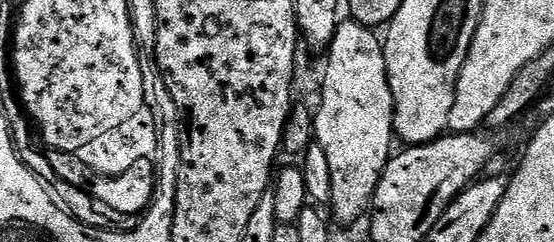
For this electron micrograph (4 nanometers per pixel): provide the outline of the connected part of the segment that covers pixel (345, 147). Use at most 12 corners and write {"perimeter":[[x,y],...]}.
{"perimeter":[[341,22],[316,143],[333,220],[367,216],[395,144],[383,42]]}

